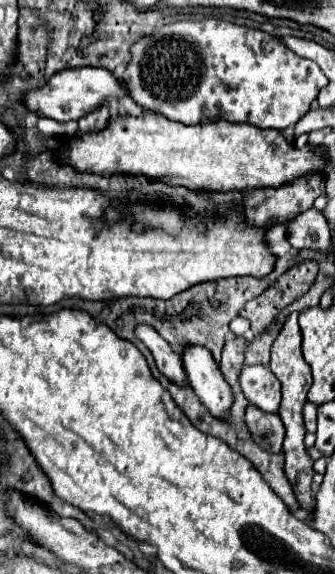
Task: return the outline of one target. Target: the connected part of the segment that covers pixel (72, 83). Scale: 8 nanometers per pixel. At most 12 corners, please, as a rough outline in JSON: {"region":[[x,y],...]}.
{"region":[[66,68],[28,90],[28,110],[70,122],[126,88],[102,68]]}

